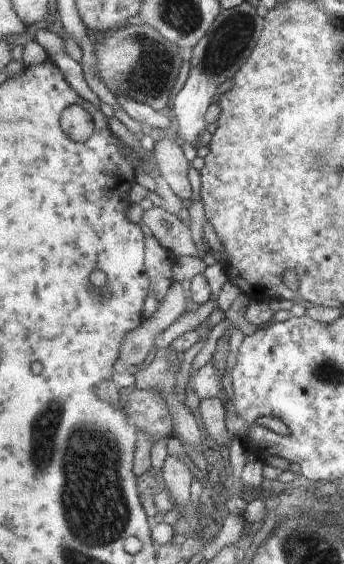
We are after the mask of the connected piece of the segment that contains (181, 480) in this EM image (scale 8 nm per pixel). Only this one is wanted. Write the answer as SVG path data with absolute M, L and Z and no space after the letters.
M169 455L164 465L163 478L169 486L169 492L173 495L176 505L185 508L190 504L193 496L193 485L195 481L193 469L188 467L188 463L178 457Z

